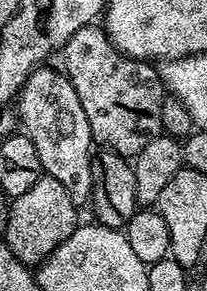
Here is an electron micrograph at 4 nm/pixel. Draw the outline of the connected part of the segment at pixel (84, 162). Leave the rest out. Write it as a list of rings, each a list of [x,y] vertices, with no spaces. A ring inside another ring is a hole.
[[[43,65],[36,67],[26,78],[22,90],[18,92],[16,115],[20,120],[21,130],[32,141],[32,145],[36,145],[36,153],[40,153],[43,172],[56,177],[56,181],[60,181],[60,185],[68,189],[75,205],[86,205],[90,202],[90,147],[95,146],[95,141],[90,132],[88,117],[84,117],[84,105],[80,105],[80,97],[76,97],[76,89],[72,89],[70,78],[65,73],[55,71],[50,65]]]

